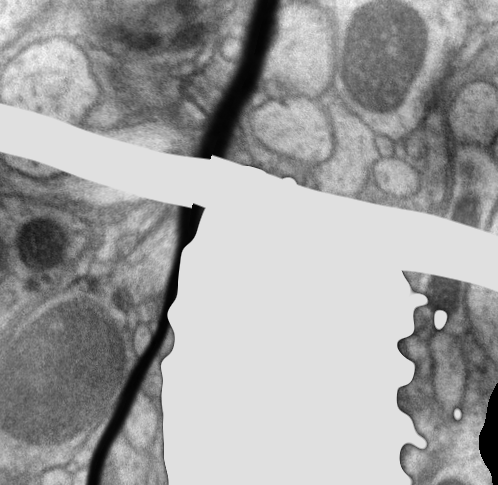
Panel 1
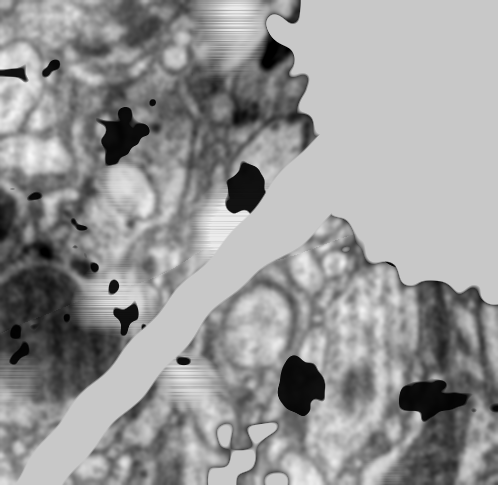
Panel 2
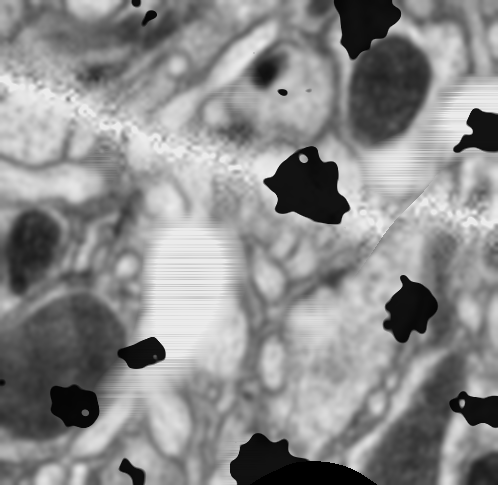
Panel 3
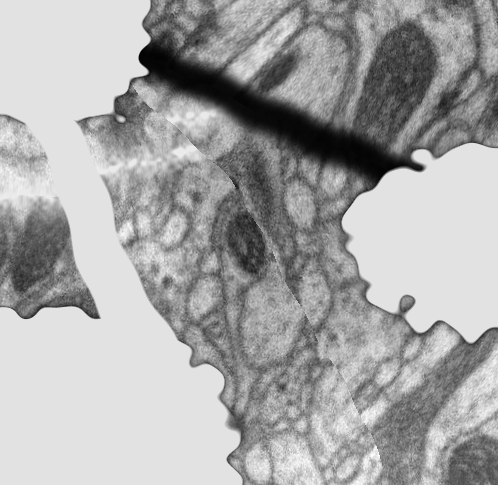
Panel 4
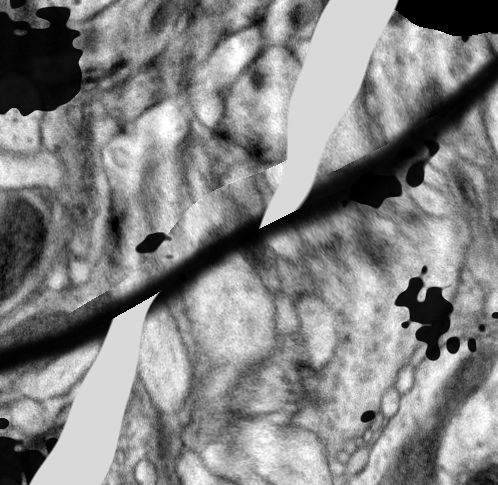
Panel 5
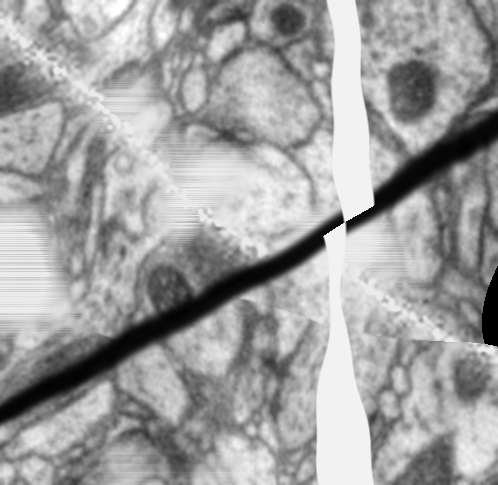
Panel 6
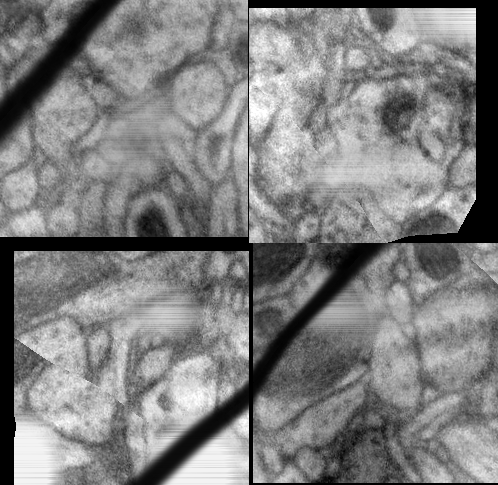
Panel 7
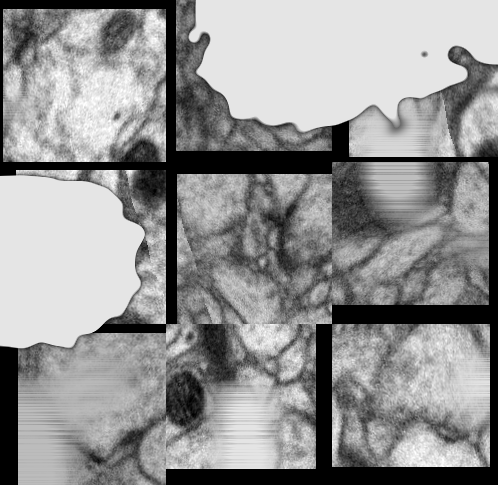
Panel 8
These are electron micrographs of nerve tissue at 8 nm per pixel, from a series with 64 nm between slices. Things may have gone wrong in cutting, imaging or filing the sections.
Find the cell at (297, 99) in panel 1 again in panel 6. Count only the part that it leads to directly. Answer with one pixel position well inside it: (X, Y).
(259, 186)

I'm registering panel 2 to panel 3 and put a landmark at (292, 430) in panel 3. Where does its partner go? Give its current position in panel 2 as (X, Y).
(313, 440)

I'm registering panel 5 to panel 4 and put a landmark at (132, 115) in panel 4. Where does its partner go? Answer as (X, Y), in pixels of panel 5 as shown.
(89, 139)

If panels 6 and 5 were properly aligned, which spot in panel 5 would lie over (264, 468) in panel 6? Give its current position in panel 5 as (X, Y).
(310, 453)

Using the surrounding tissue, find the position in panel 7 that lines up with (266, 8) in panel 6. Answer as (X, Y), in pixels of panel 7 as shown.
(67, 2)

